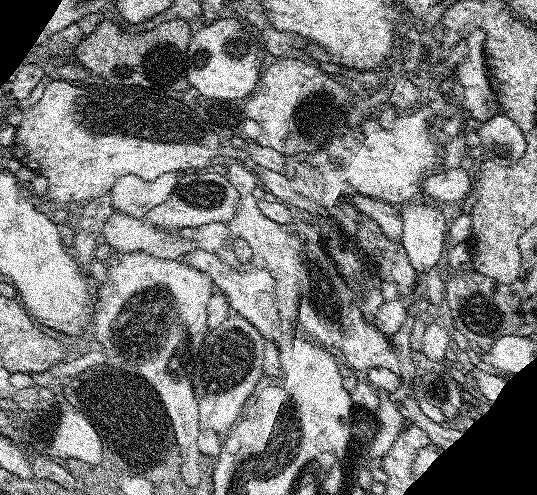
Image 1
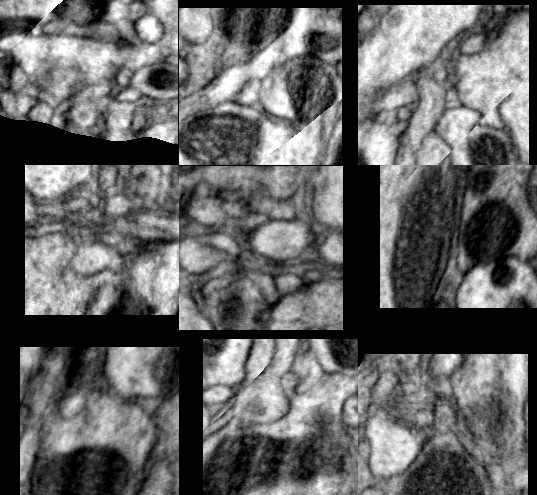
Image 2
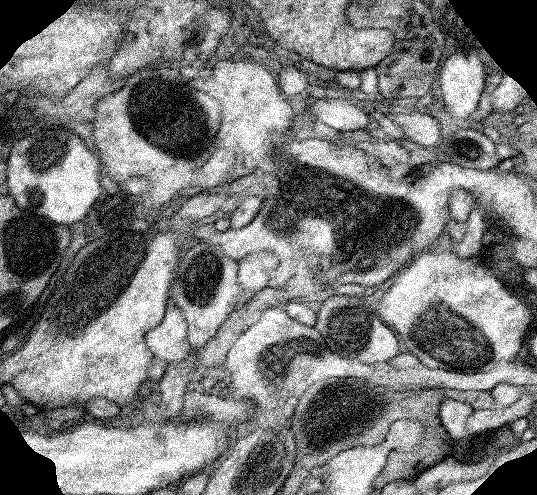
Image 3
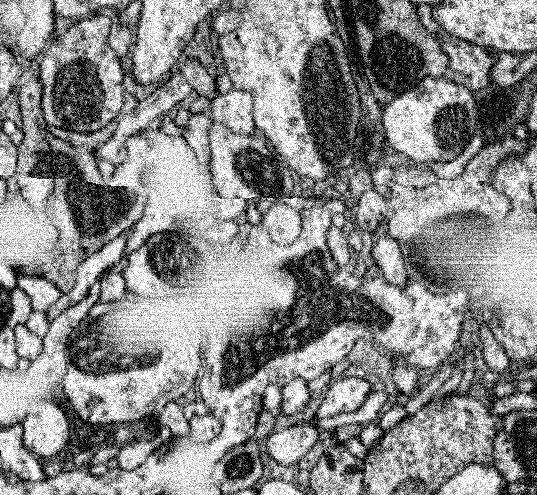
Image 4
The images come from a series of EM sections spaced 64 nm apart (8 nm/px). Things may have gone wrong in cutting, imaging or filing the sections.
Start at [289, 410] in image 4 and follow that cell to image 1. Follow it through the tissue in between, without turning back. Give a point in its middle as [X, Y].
[388, 319]

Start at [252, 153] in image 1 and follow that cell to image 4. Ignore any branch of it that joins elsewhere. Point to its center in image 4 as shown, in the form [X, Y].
[386, 252]

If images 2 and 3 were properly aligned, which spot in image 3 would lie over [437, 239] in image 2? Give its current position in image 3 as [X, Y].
[76, 279]

